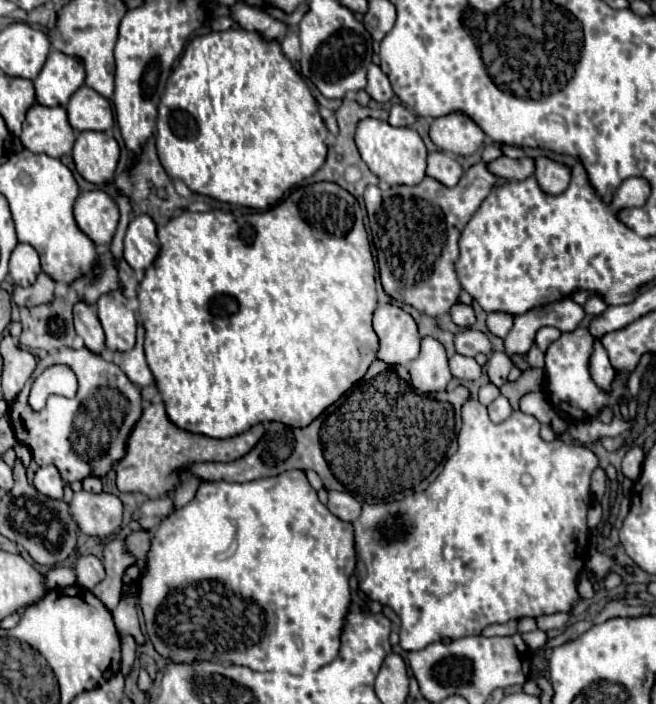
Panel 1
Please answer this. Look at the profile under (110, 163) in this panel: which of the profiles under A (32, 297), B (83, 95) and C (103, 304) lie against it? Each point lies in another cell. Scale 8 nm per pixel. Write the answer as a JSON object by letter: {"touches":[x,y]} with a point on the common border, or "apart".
{"A":"apart","B":{"touches":[93,130]},"C":"apart"}

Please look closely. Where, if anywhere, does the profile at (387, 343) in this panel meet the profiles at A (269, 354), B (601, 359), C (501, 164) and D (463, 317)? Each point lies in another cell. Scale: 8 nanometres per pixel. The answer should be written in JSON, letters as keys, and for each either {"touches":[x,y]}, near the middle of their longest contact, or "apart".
{"A":{"touches":[375,332]},"B":"apart","C":"apart","D":"apart"}

